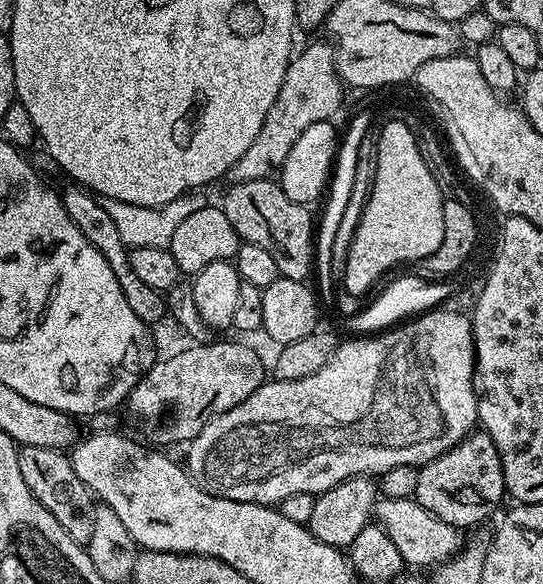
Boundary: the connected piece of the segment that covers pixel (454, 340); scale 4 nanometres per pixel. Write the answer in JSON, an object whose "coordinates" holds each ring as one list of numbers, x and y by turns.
{"coordinates":[[436,308,420,314,386,332,376,333,374,336,351,336,348,342,340,341,335,347,333,356,313,376,305,376,301,380,264,381,263,385,253,392,237,408,229,408,221,416,217,416,196,438,191,439,187,450,185,469,191,479,207,494,221,496,238,502,262,502,264,504,280,504,287,497,296,496,298,493,307,493,314,496,324,494,342,482,360,476,378,476,389,472,389,468,402,466,418,466,420,468,440,458,442,454,454,448,463,441,468,434,476,429,479,420,477,412,477,387,475,385,475,334,471,330,471,319,466,313,459,313,450,308]]}

